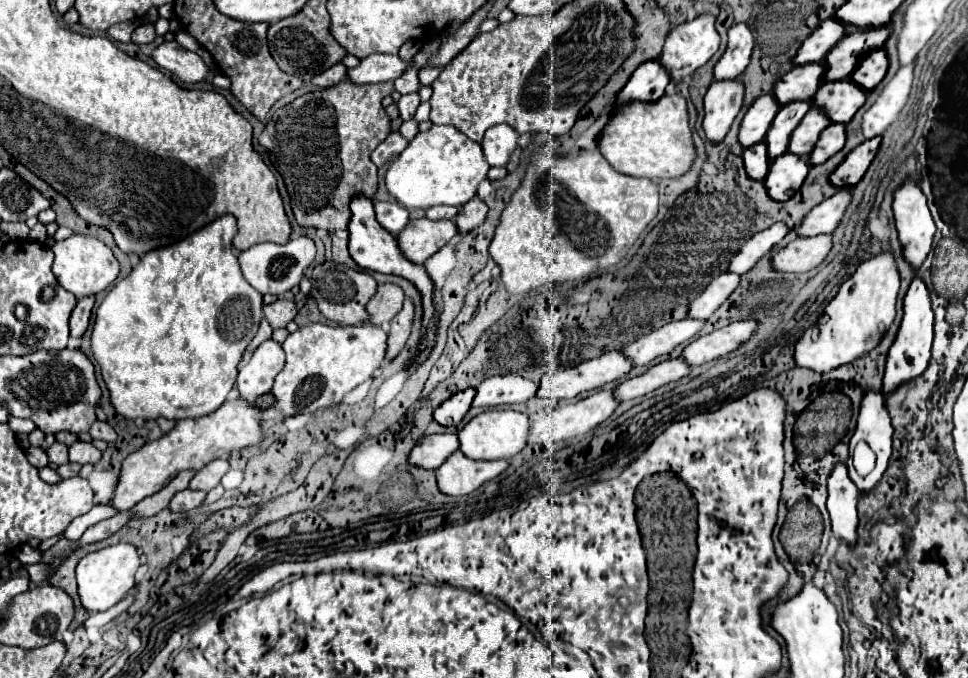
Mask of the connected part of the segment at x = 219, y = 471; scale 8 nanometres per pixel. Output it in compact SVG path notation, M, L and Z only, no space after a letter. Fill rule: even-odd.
M213 460L213 462L209 462L207 466L203 466L193 476L189 488L191 490L205 490L205 492L209 492L209 490L213 490L221 482L221 478L223 478L223 474L227 470L229 470L229 462L227 460Z

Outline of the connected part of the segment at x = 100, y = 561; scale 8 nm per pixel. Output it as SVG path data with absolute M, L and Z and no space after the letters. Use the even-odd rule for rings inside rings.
M115 544L83 556L77 564L77 584L81 604L89 612L101 612L115 606L135 586L135 572L141 566L139 554L131 544Z

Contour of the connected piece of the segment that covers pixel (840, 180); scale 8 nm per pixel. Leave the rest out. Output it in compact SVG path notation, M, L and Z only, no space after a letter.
M881 136L877 138L871 138L871 140L865 140L861 146L857 146L855 150L851 150L847 154L847 158L839 164L839 168L831 174L831 182L835 182L835 186L855 186L863 174L867 172L869 164L873 162L877 150L879 150L879 144L881 144Z

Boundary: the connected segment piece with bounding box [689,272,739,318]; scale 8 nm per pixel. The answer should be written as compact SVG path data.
M723 272L689 306L689 318L709 318L739 286L739 274Z

